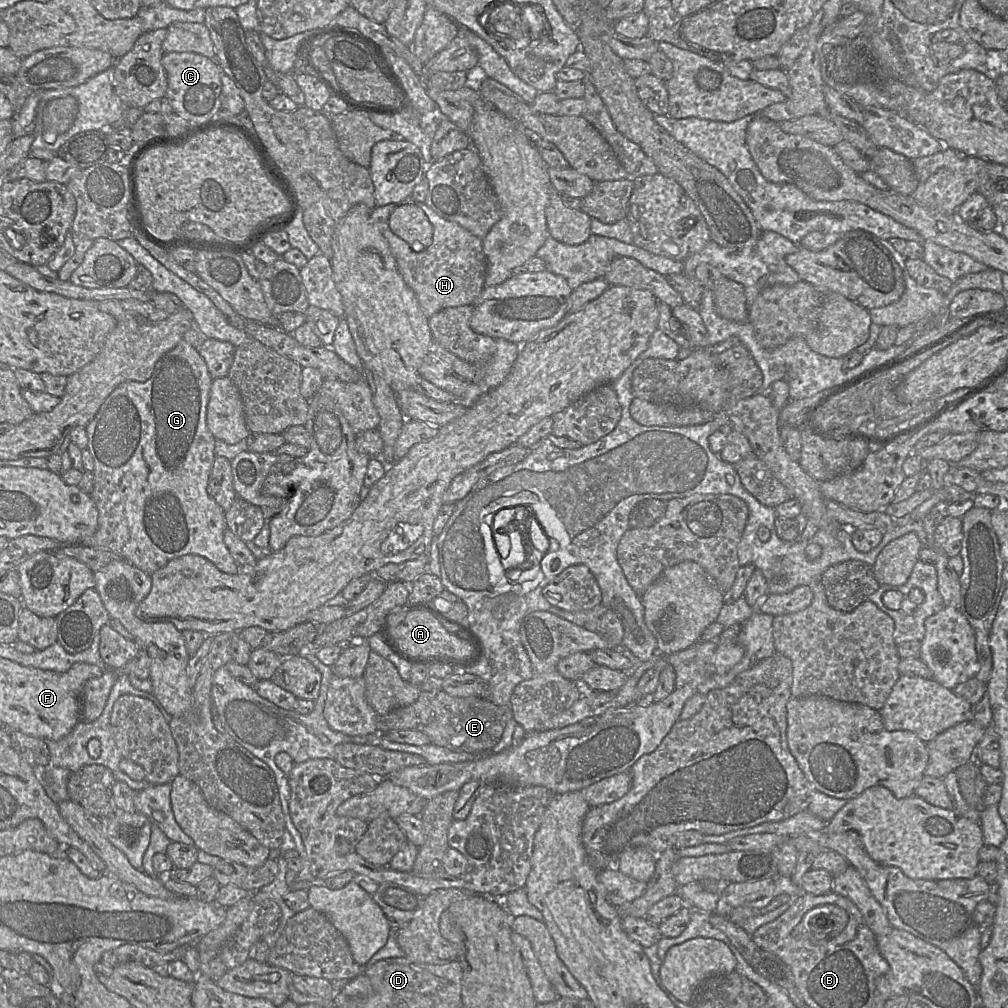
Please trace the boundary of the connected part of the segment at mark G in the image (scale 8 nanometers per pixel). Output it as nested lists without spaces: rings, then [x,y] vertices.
[[[183,339],[158,360],[152,376],[147,381],[123,382],[105,399],[95,417],[85,427],[88,437],[87,448],[94,461],[94,487],[90,496],[98,510],[98,528],[91,537],[82,541],[82,545],[111,551],[150,576],[166,566],[171,560],[188,554],[206,558],[224,573],[236,574],[238,572],[240,566],[232,557],[223,539],[224,531],[227,529],[225,512],[208,493],[208,480],[216,457],[214,453],[215,437],[209,431],[206,423],[212,381],[207,365],[199,351]]]

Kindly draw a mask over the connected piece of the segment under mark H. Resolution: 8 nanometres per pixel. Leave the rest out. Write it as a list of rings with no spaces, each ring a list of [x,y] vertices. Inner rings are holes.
[[[411,196],[398,203],[376,206],[371,211],[371,222],[386,239],[400,275],[414,292],[422,312],[428,319],[445,308],[472,305],[479,297],[485,287],[487,272],[482,239],[456,222],[442,218],[428,205],[414,200]],[[402,204],[413,204],[422,209],[433,227],[432,243],[424,251],[413,251],[409,244],[396,236],[389,227],[390,214]]]

